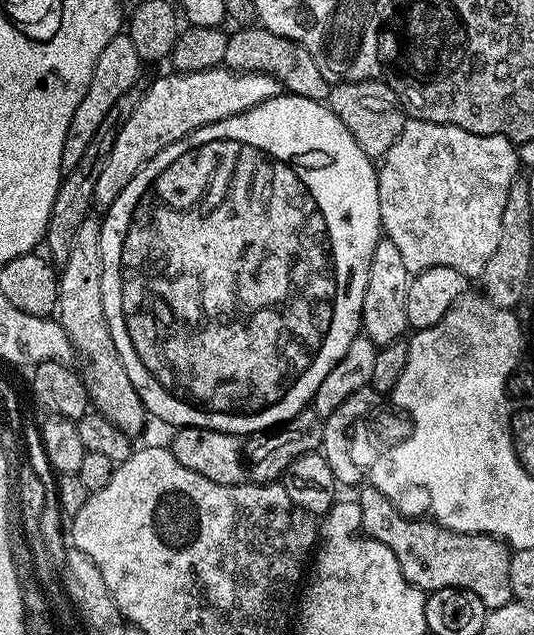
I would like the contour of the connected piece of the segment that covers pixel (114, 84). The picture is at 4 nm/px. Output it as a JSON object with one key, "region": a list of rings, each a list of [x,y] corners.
{"region":[[[126,35],[110,39],[110,43],[102,47],[98,55],[98,63],[88,81],[86,95],[80,97],[78,107],[72,112],[70,127],[64,130],[61,170],[67,171],[78,167],[78,159],[82,159],[90,139],[94,139],[94,131],[102,127],[102,119],[106,119],[110,107],[114,107],[114,103],[118,103],[118,99],[122,99],[122,95],[126,95],[137,84],[136,76],[139,75],[140,68],[142,62],[138,51],[134,51],[134,43]]]}

